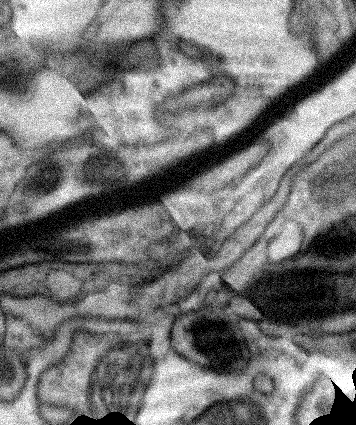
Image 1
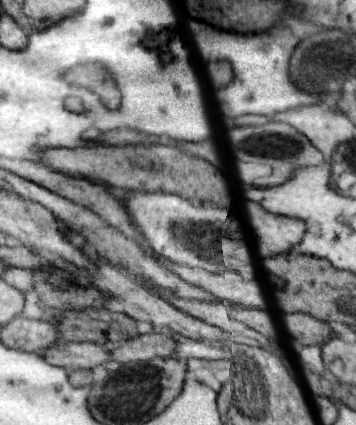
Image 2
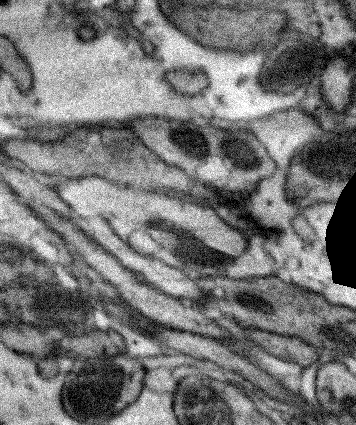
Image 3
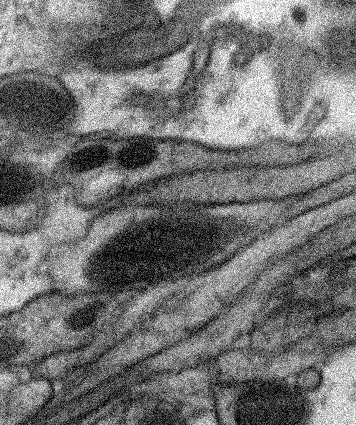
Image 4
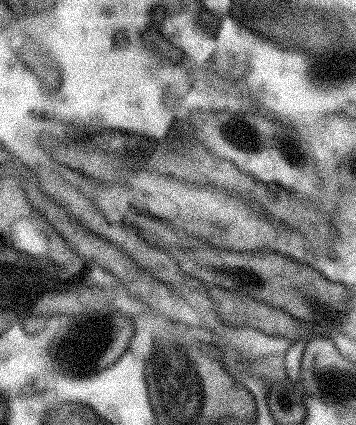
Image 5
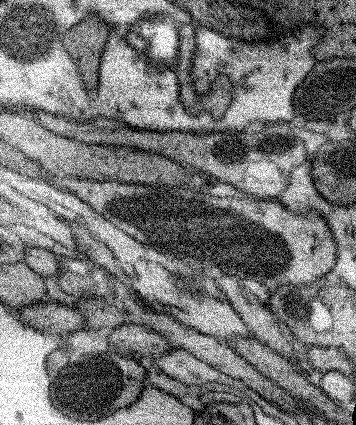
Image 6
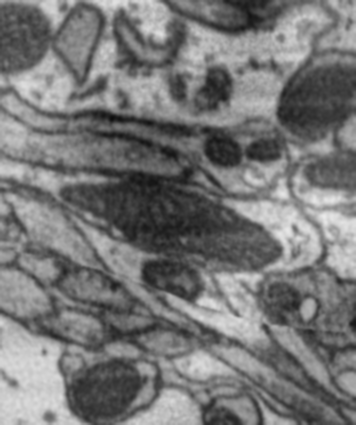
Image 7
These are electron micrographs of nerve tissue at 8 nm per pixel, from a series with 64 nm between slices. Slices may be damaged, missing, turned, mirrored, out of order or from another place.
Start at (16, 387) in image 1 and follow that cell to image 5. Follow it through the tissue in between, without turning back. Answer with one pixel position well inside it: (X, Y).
(287, 409)

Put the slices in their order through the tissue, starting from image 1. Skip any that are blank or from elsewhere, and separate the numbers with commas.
1, 5, 3, 2, 4, 6, 7

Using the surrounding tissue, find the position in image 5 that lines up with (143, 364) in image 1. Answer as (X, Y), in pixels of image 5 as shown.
(153, 362)

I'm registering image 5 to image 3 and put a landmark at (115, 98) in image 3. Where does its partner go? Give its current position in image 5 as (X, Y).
(142, 108)

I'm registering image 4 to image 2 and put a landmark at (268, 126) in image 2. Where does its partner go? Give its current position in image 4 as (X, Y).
(86, 143)

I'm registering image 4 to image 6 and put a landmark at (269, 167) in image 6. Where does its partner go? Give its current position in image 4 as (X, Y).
(98, 179)

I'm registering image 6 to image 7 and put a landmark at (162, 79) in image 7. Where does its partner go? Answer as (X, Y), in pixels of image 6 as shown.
(172, 91)

